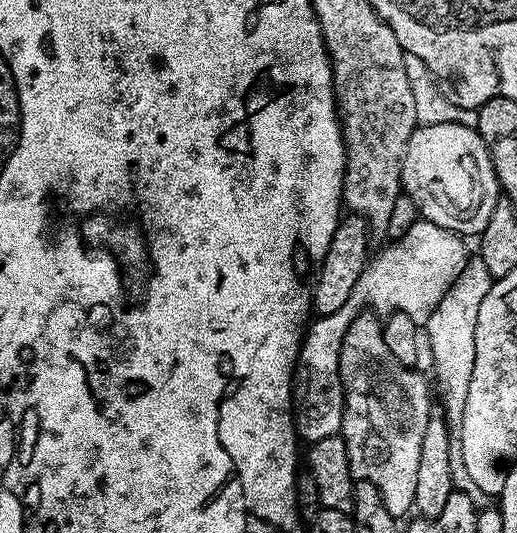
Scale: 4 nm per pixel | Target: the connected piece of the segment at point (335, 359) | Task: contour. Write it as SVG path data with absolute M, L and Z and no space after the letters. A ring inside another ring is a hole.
M417 220L409 231L394 238L379 254L368 260L353 295L333 315L316 316L303 335L303 346L295 364L295 379L291 383L295 432L307 443L340 436L343 427L343 384L339 374L339 356L345 331L360 313L371 310L379 315L396 311L409 315L416 325L426 326L429 315L437 311L437 303L445 299L445 291L465 271L469 252L463 246L464 238L432 221Z

